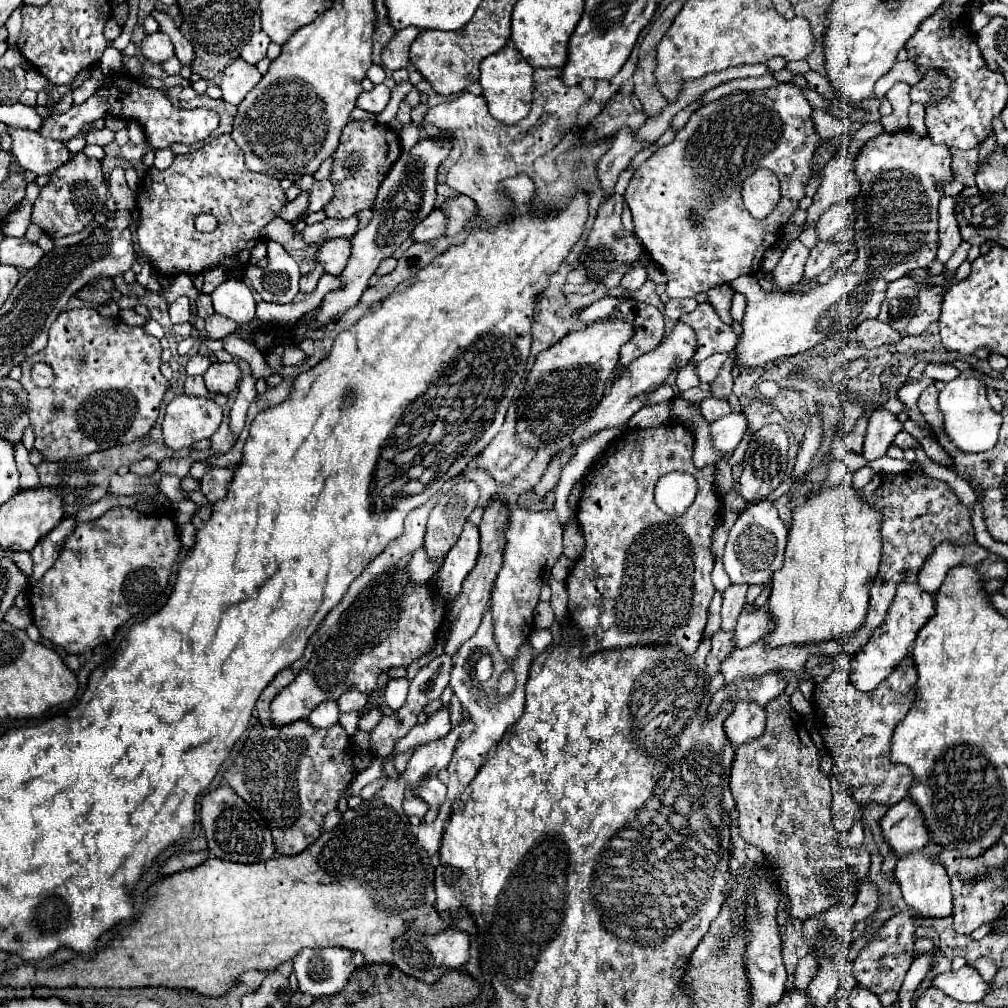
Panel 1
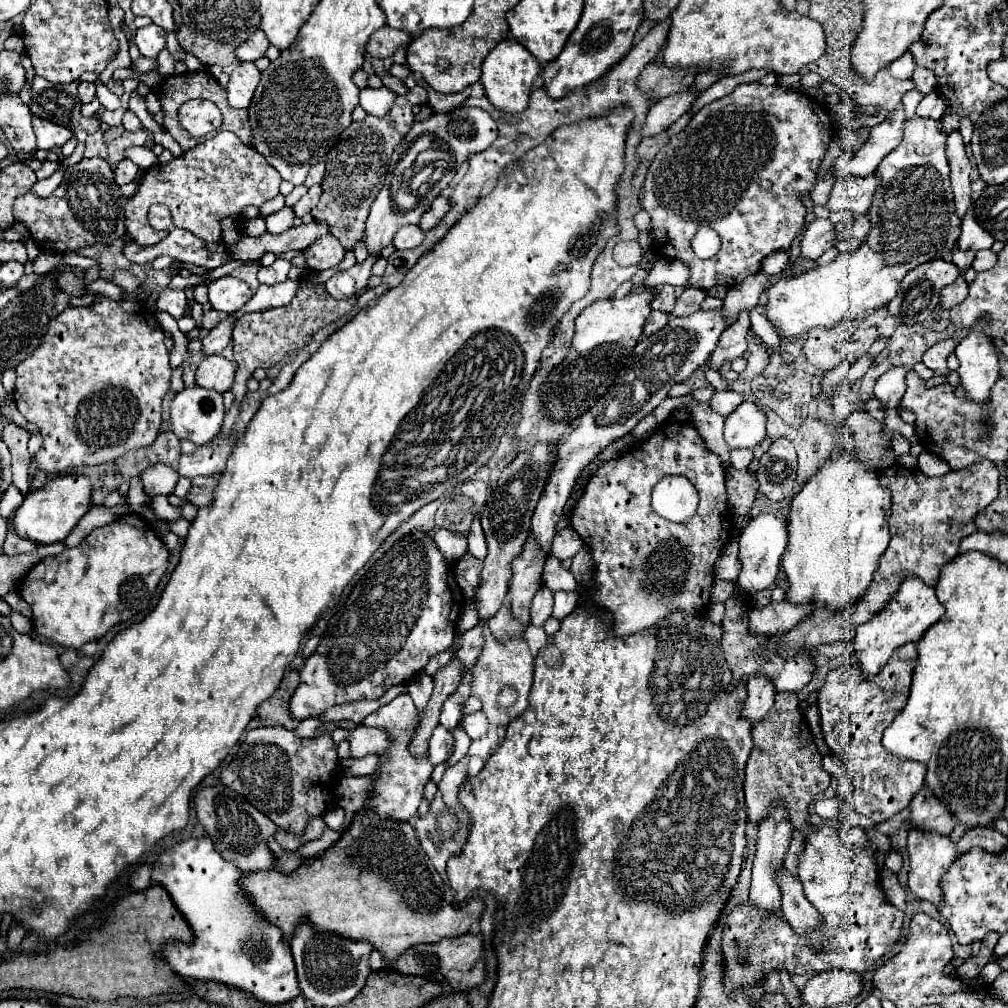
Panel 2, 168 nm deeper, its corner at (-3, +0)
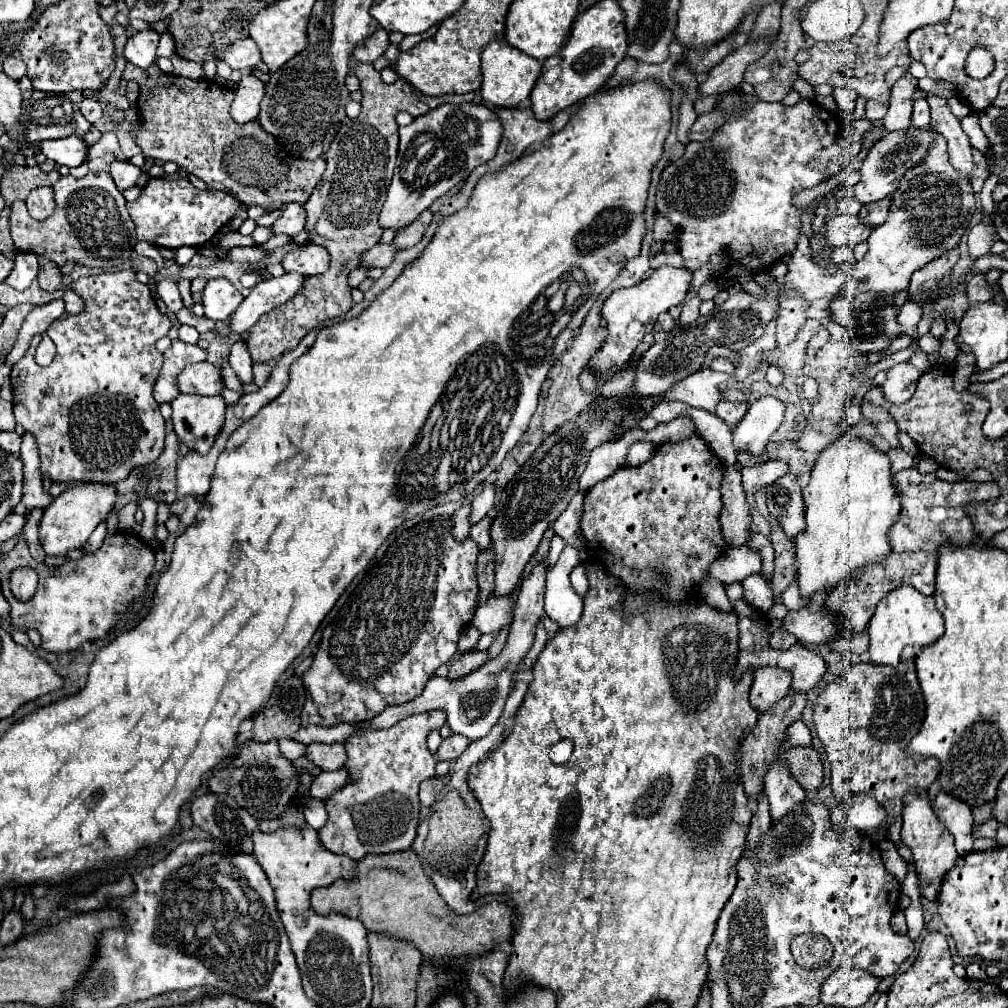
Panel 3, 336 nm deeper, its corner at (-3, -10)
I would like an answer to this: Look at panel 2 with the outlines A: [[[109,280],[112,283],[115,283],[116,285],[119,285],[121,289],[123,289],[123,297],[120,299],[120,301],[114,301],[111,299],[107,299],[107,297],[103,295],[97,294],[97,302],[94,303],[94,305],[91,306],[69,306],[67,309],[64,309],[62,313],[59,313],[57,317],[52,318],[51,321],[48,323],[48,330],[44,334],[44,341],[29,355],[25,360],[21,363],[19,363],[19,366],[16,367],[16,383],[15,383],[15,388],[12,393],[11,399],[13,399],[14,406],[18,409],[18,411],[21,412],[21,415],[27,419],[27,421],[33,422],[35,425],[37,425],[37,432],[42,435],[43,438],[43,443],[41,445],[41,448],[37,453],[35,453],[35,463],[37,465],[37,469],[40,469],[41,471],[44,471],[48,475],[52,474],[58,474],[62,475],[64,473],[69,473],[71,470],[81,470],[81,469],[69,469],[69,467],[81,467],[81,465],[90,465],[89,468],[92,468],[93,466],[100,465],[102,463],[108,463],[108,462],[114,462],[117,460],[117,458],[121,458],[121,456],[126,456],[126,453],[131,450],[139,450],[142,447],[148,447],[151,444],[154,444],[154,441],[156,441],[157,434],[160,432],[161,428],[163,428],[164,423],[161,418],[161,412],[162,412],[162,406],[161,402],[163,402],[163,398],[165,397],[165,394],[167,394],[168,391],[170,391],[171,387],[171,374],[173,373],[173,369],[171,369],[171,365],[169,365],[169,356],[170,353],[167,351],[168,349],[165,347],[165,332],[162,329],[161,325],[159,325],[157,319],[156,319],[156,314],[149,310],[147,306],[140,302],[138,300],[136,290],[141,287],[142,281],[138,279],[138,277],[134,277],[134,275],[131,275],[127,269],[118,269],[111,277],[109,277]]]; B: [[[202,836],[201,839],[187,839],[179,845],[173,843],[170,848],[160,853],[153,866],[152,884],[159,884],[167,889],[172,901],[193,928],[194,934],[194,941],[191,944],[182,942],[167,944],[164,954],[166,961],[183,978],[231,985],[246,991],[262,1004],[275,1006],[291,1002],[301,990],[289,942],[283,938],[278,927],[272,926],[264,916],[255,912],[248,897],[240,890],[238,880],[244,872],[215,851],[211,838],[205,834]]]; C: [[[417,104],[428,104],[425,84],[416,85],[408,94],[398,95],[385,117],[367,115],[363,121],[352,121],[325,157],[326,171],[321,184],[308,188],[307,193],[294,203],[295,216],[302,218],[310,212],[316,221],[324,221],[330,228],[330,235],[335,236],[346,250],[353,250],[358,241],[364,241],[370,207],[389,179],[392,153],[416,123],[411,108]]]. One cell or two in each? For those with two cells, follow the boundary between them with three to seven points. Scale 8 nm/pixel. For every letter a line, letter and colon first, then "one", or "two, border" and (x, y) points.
A: one
B: one
C: two, border (321, 184), (322, 190), (319, 200), (310, 212)

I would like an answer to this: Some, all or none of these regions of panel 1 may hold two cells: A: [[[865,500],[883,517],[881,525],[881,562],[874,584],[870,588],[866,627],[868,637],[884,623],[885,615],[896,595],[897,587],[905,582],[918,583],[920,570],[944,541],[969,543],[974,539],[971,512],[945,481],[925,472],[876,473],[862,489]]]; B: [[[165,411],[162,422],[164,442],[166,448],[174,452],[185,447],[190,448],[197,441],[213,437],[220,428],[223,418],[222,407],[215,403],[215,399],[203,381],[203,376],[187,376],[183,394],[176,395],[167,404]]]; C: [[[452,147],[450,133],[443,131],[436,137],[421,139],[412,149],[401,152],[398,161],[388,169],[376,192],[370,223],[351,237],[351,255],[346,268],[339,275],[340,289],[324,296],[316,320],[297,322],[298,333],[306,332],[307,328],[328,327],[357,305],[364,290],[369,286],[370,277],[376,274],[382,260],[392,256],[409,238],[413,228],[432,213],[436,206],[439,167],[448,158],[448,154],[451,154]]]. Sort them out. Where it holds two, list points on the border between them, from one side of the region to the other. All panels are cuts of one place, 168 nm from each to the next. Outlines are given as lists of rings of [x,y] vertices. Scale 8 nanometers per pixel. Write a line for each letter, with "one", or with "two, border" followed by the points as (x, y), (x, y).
A: one
B: two, border (183, 394), (197, 396), (211, 396)
C: one

